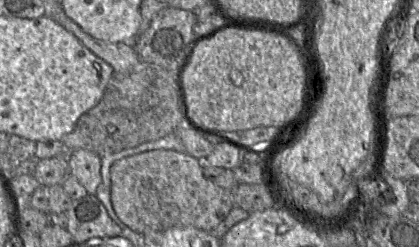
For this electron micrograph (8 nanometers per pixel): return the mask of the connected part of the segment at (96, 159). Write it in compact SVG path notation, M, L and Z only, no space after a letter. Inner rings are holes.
M67 151L70 174L74 176L87 190L88 194L95 194L101 183L101 157L92 151Z

